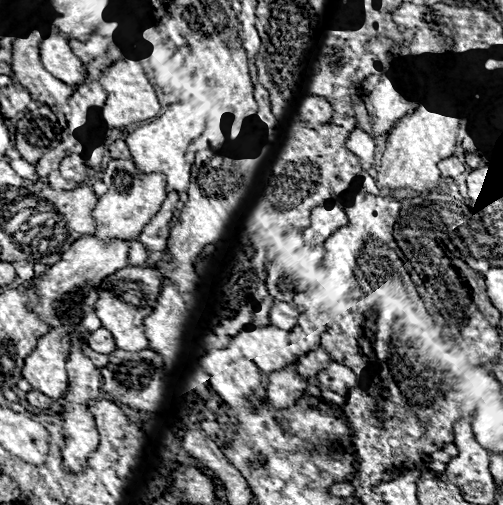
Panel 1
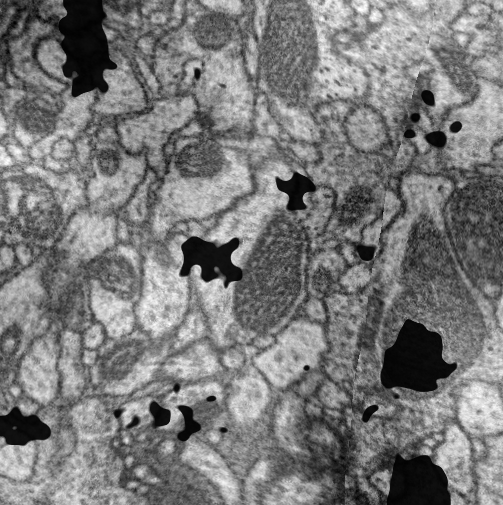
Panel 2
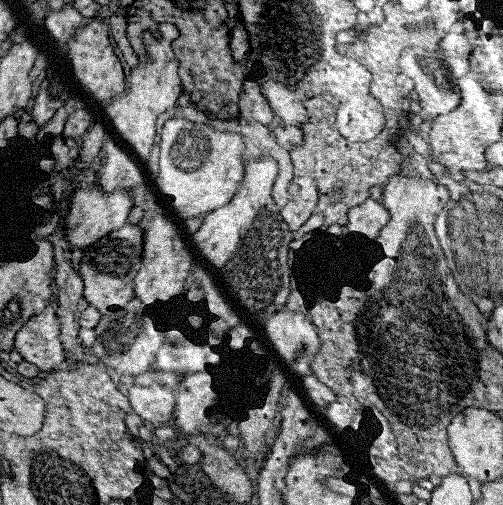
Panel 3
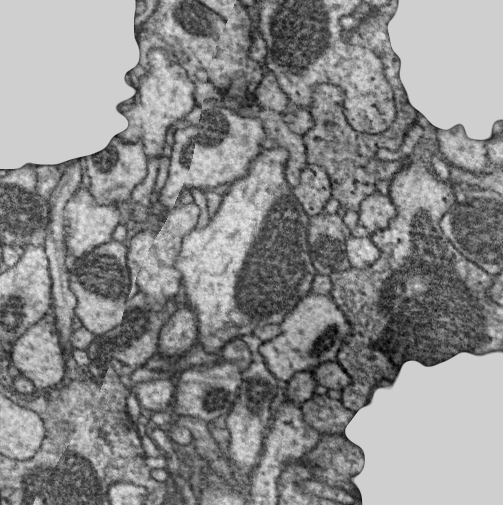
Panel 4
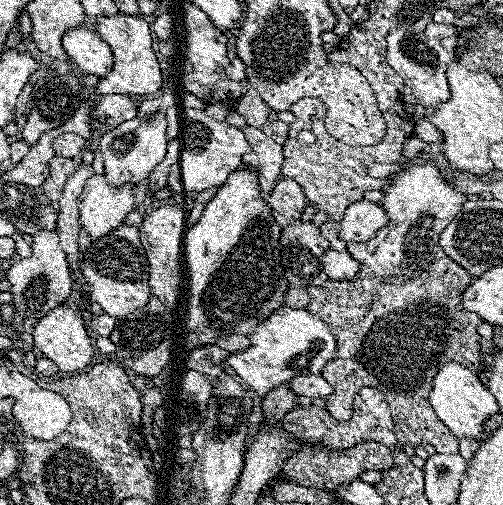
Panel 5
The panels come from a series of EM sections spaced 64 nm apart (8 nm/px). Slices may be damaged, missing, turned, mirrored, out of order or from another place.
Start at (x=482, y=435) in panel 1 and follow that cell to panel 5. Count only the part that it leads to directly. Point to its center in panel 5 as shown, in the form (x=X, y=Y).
(x=460, y=401)

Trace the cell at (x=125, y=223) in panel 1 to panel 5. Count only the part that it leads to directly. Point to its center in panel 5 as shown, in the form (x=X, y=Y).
(x=134, y=150)

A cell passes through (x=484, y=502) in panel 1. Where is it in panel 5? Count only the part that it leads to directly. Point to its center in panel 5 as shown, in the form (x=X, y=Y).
(x=442, y=474)

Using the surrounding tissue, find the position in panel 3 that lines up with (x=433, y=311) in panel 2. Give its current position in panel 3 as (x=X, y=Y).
(x=425, y=334)

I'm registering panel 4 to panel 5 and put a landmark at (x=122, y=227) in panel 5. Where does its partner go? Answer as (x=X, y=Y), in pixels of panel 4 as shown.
(x=110, y=241)

